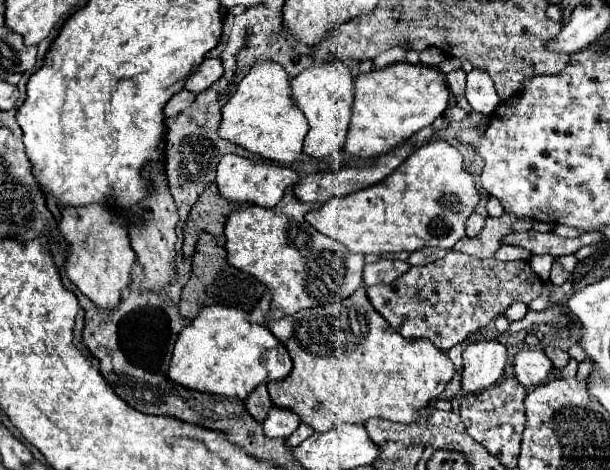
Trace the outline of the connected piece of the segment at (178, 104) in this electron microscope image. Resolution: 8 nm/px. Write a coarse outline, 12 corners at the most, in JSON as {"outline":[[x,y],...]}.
{"outline":[[189,90],[177,92],[167,104],[165,114],[177,116],[191,106],[195,94]]}

